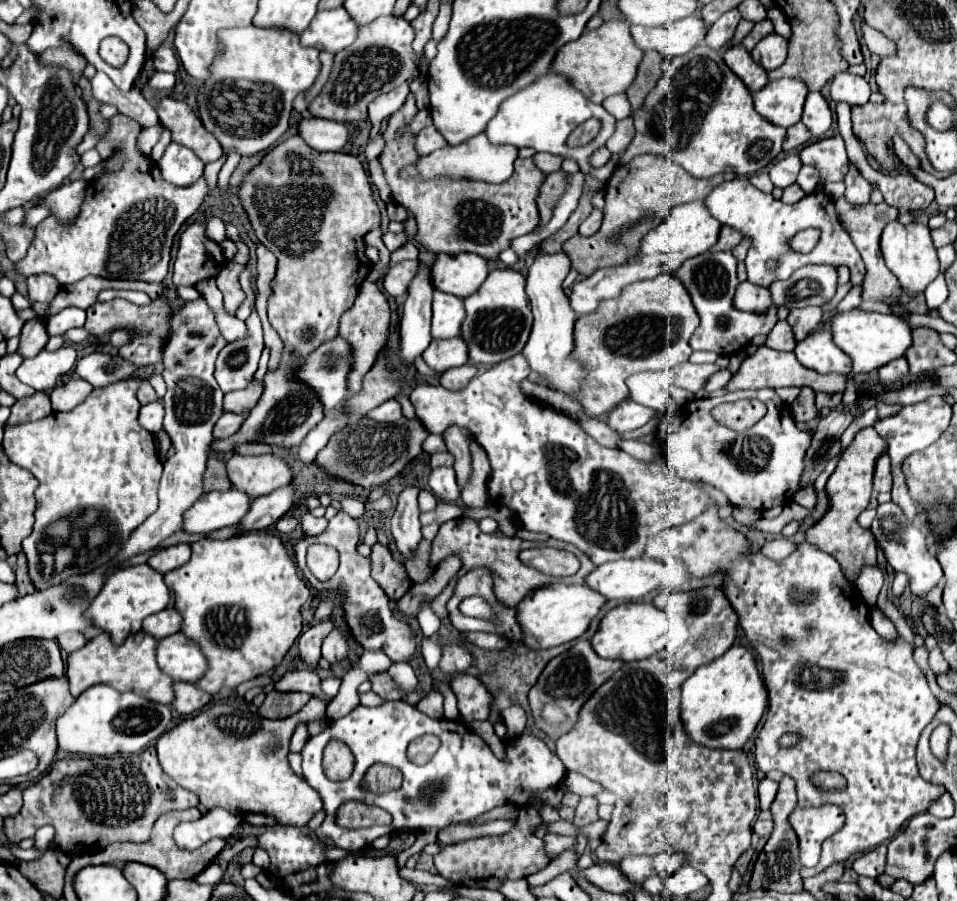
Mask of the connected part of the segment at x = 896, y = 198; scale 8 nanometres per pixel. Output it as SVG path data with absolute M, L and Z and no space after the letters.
M838 103L836 105L836 117L838 117L838 127L840 127L840 135L844 137L846 141L846 149L848 149L848 157L850 157L850 163L858 169L858 173L870 181L870 183L878 183L882 195L884 195L884 201L892 207L898 207L898 209L904 209L904 211L920 211L920 209L926 209L932 201L934 201L934 191L930 187L926 187L924 183L920 183L914 175L910 173L892 173L892 175L884 175L884 173L878 173L874 171L868 161L866 161L866 155L864 155L864 149L860 147L860 141L854 137L852 133L852 123L850 123L850 105L848 103Z

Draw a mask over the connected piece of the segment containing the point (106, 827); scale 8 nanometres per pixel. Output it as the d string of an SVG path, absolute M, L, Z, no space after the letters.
M148 747L146 751L134 755L134 757L84 757L84 759L62 759L62 761L56 761L50 771L34 785L26 787L24 789L24 807L20 813L12 815L12 817L6 817L4 819L4 833L6 837L12 841L12 843L20 843L22 839L26 837L34 837L34 833L44 827L44 825L52 825L56 829L56 839L54 839L54 845L56 849L60 849L62 853L68 853L68 855L84 855L84 851L100 851L104 849L106 845L110 843L118 843L118 841L146 841L150 837L150 831L152 831L152 825L154 821L164 813L164 811L172 811L172 809L188 809L188 807L196 807L198 805L198 795L180 787L178 783L174 783L160 767L158 763L158 757L156 757L156 749L154 747Z

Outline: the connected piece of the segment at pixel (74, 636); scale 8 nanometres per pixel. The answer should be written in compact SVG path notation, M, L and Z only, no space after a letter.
M64 633L64 639L56 639L56 641L58 641L58 645L60 645L62 649L66 649L68 653L72 653L76 647L80 649L80 647L86 643L86 639L84 639L82 633Z

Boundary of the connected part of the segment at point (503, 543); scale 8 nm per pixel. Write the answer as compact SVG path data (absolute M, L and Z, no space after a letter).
M458 517L454 521L446 521L440 525L440 531L438 535L432 539L432 547L430 547L430 565L432 569L436 569L446 557L450 555L456 555L460 557L462 561L462 569L466 571L472 571L472 569L480 569L480 567L488 567L488 571L492 573L492 579L494 579L494 595L496 599L506 605L506 607L516 607L530 591L538 589L538 587L544 587L544 585L550 585L550 583L584 583L584 577L596 567L580 549L576 549L574 545L570 543L562 543L562 541L556 541L556 539L548 539L546 545L548 547L558 547L558 549L566 549L566 551L572 551L582 567L576 575L572 577L562 577L562 579L556 579L556 577L550 577L550 575L544 575L532 567L526 567L520 559L518 559L518 553L522 549L530 549L530 547L536 547L538 543L532 543L532 541L522 541L518 537L506 537L502 533L482 533L478 529L478 523L472 521L472 519L466 519L466 517Z

